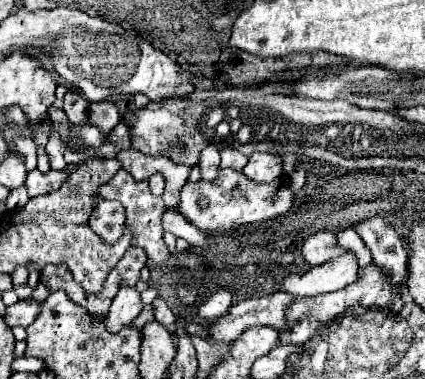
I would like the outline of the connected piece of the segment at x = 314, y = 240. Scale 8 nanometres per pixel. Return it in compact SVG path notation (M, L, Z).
M328 230L312 234L302 246L302 256L306 258L306 262L310 266L324 264L324 262L328 262L332 258L338 258L342 254L346 254L346 250L342 246L338 246L336 234L328 232Z

